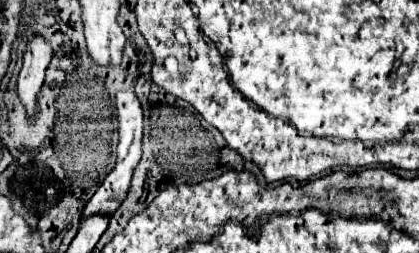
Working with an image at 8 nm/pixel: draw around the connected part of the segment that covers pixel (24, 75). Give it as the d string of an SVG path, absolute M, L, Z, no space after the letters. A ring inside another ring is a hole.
M35 35L25 47L23 67L19 73L17 87L19 87L19 97L21 97L23 105L27 107L29 115L33 115L37 111L37 95L41 91L41 85L45 79L45 69L51 61L51 55L53 55L51 45L39 35Z

